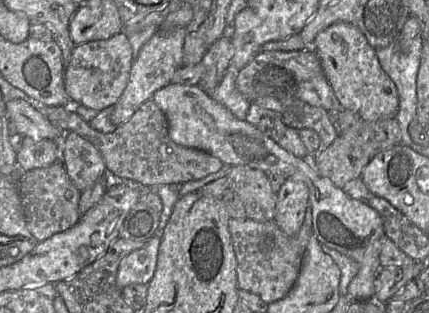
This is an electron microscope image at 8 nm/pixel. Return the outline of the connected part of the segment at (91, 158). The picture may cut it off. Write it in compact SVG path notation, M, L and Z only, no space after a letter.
M66 132L64 136L61 161L69 179L81 192L92 187L107 173L97 148L75 132Z

